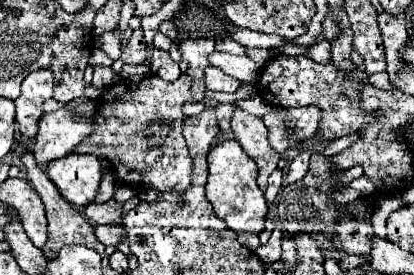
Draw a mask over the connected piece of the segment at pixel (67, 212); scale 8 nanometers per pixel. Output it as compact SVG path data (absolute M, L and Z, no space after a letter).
M25 151L23 153L23 165L25 165L25 169L27 169L27 179L31 181L31 185L35 187L35 191L39 193L39 197L43 199L43 203L45 203L45 211L47 211L47 221L49 221L49 235L47 235L47 243L43 245L43 251L45 253L59 253L59 249L63 247L63 245L67 245L67 243L79 243L79 245L101 245L99 241L97 241L97 237L95 237L95 233L93 233L93 225L69 203L69 201L65 201L63 197L61 197L61 193L59 193L59 189L55 187L55 183L51 183L51 179L47 177L47 173L35 163L35 159L33 159L33 153L31 151Z

